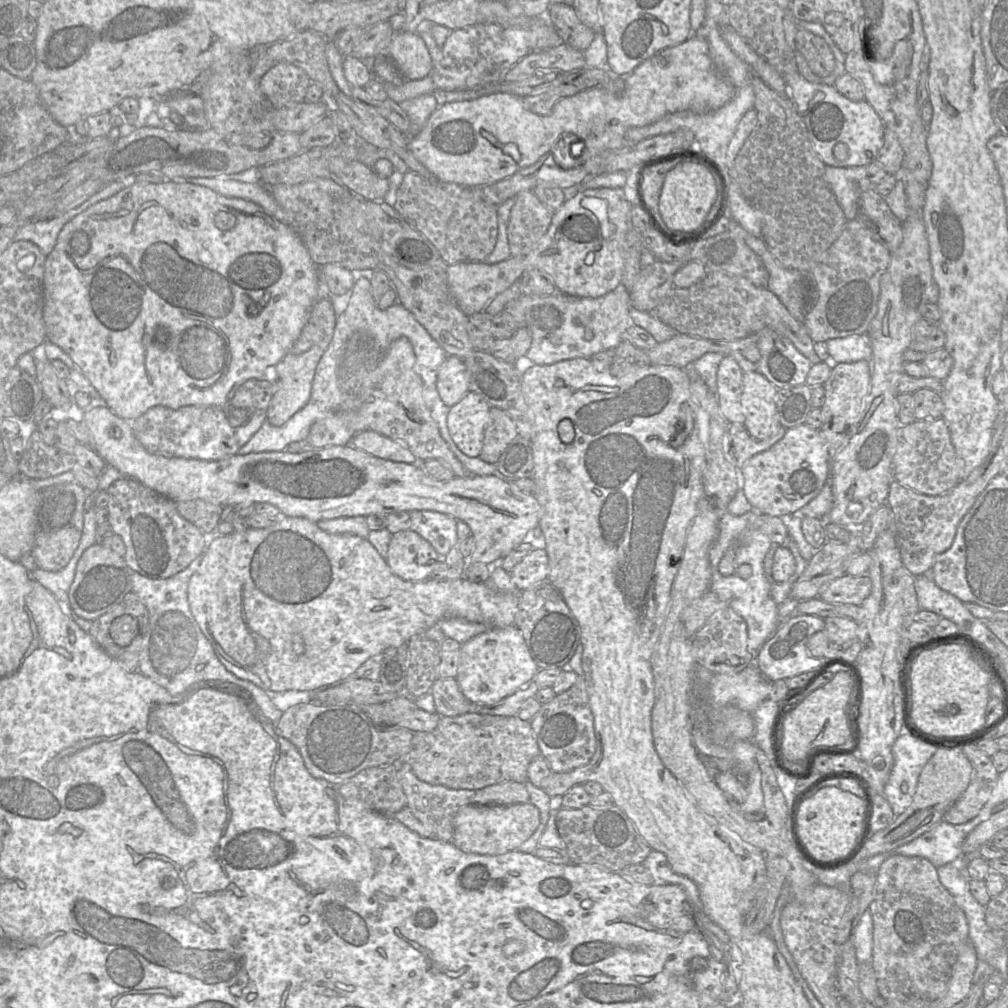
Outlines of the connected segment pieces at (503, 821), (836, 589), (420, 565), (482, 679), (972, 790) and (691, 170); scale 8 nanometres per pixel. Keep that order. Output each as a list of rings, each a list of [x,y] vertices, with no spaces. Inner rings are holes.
[[[531,803],[501,805],[467,805],[454,819],[451,843],[465,853],[500,855],[516,850],[528,840],[540,823],[540,811]]]
[[[845,574],[826,585],[820,592],[819,598],[828,603],[861,606],[871,590],[872,581],[868,575]]]
[[[407,529],[392,534],[386,556],[386,562],[398,577],[403,580],[418,582],[430,579],[436,563],[442,559],[432,545],[418,533]]]
[[[516,625],[491,628],[461,645],[456,681],[463,695],[476,703],[496,703],[535,678],[539,671]]]
[[[976,744],[967,745],[962,750],[971,762],[973,772],[968,787],[943,817],[950,824],[964,824],[976,817],[990,798],[999,777],[991,757]]]
[[[683,157],[674,163],[676,166],[667,173],[662,186],[659,212],[666,227],[691,230],[702,222],[713,203],[715,182],[710,171],[694,159]]]

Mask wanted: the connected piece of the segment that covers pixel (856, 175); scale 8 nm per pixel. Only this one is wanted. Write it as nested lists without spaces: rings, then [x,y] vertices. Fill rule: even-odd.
[[[826,165],[825,167],[825,179],[848,221],[854,220],[857,217],[859,210],[859,198],[861,194],[870,189],[876,190],[877,185],[871,183],[868,178],[868,169],[869,165],[852,167],[833,167]]]

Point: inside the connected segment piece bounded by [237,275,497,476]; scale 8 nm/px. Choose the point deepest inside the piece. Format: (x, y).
(363, 333)

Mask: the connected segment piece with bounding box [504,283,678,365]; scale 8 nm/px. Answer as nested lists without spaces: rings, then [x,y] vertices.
[[[621,283],[598,298],[573,297],[563,293],[548,296],[522,294],[511,301],[504,311],[513,316],[519,328],[529,329],[532,342],[526,356],[536,365],[591,358],[602,351],[615,349],[625,338],[631,324],[647,330],[657,343],[665,342],[678,334],[673,327],[662,322],[653,313],[632,307],[630,293]]]

